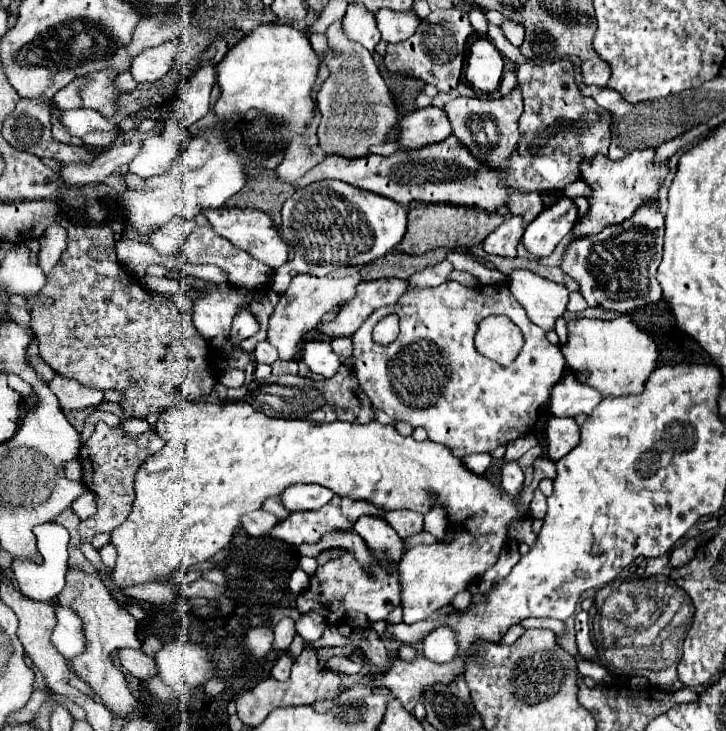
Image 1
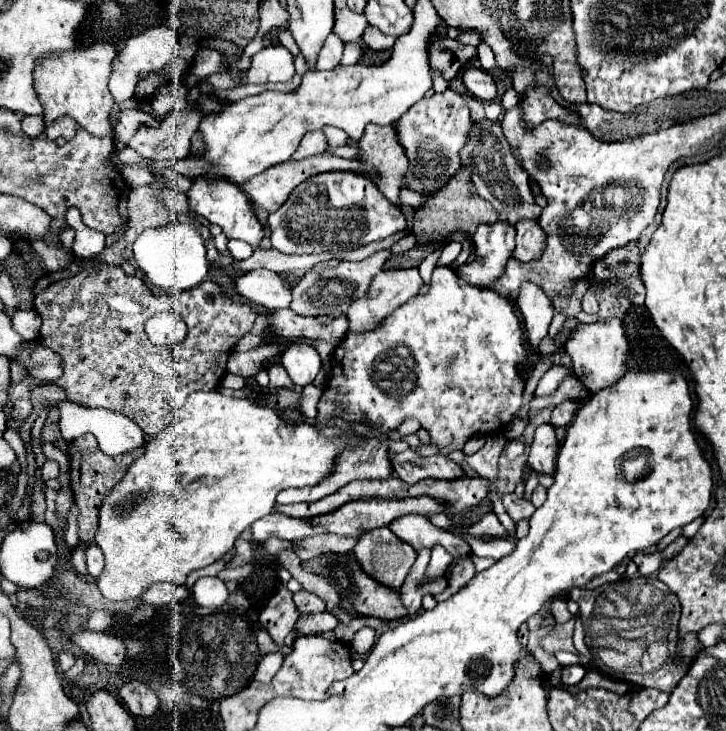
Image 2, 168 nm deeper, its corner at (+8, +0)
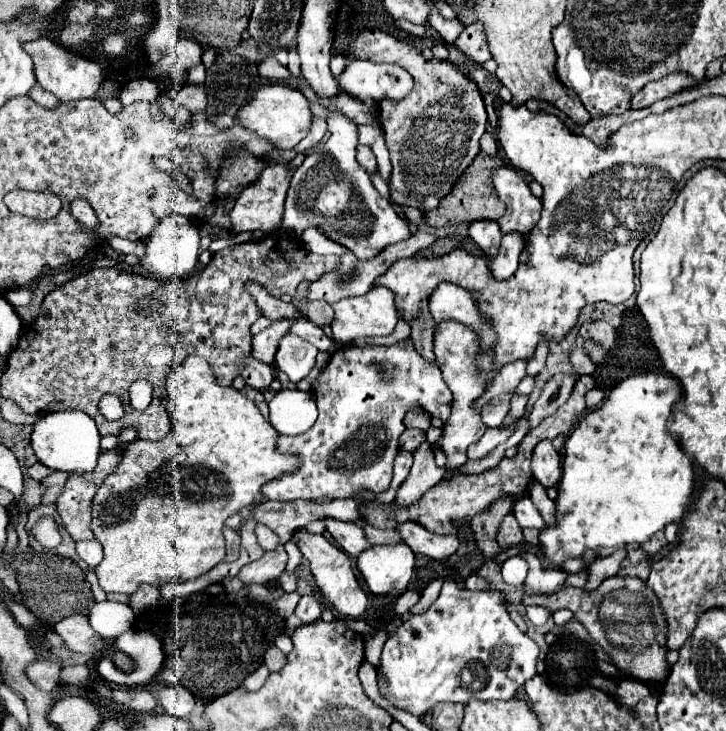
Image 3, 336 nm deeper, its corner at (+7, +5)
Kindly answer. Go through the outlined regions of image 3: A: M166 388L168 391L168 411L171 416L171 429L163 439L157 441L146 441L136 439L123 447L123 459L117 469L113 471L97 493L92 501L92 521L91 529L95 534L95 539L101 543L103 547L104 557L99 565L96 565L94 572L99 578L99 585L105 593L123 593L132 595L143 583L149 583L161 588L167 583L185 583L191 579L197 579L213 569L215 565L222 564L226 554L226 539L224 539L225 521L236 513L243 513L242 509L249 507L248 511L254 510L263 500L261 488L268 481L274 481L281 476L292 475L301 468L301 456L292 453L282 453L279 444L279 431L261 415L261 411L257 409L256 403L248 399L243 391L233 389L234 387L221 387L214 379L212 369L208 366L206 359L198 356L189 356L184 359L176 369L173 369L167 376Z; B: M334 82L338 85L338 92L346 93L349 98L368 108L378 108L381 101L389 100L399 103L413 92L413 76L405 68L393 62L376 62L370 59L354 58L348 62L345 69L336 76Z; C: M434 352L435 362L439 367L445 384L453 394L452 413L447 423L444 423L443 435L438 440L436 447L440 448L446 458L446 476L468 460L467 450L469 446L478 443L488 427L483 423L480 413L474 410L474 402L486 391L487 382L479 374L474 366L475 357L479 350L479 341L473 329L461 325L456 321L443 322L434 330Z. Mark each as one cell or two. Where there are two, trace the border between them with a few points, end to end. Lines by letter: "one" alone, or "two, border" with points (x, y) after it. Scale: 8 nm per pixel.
A: one
B: one
C: one

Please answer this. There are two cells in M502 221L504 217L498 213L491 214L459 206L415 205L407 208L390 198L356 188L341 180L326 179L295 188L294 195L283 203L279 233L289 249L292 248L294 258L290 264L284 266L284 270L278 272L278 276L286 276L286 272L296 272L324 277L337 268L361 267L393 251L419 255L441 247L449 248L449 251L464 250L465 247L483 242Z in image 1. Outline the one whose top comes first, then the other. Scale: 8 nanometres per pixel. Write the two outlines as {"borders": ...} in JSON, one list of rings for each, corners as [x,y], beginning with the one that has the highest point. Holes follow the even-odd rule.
{"borders":[[[[326,179],[308,186],[295,188],[294,195],[283,203],[281,211],[281,238],[292,248],[294,258],[278,276],[286,272],[306,273],[310,276],[324,277],[337,268],[361,267],[374,262],[377,258],[395,251],[407,229],[407,207],[400,206],[390,198],[356,188],[341,180]]],[[[415,205],[407,209],[407,229],[395,251],[405,254],[419,255],[435,251],[437,248],[449,248],[449,251],[464,250],[483,242],[488,234],[496,230],[504,221],[498,213],[488,213],[482,210],[447,205]]]]}

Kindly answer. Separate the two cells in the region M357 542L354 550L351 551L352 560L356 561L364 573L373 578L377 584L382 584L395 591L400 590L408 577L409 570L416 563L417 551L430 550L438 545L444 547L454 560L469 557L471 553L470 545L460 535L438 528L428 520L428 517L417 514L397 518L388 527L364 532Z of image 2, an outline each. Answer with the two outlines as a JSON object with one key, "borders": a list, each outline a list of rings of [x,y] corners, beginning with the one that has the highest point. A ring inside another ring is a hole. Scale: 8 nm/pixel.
{"borders":[[[[408,514],[397,518],[387,528],[416,551],[430,550],[438,545],[444,547],[454,560],[469,557],[471,553],[470,545],[460,535],[434,526],[428,517]]],[[[387,527],[364,532],[357,542],[351,551],[352,560],[356,561],[364,573],[373,578],[377,584],[399,591],[408,577],[409,570],[416,563],[417,551],[406,542],[400,541],[400,538]]]]}

